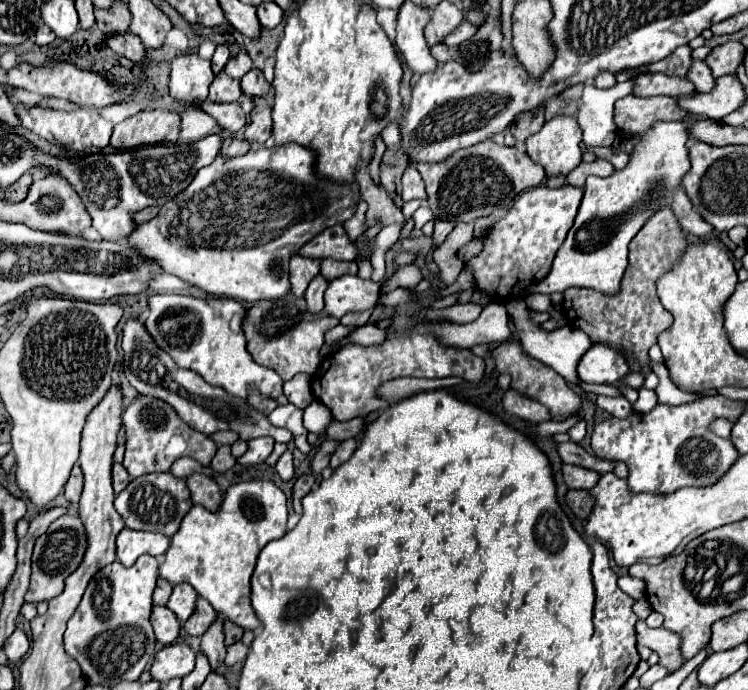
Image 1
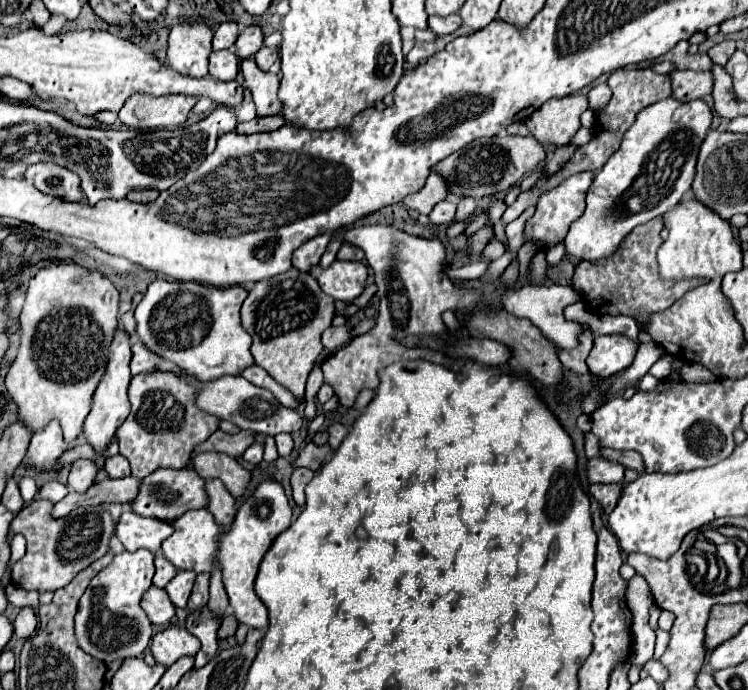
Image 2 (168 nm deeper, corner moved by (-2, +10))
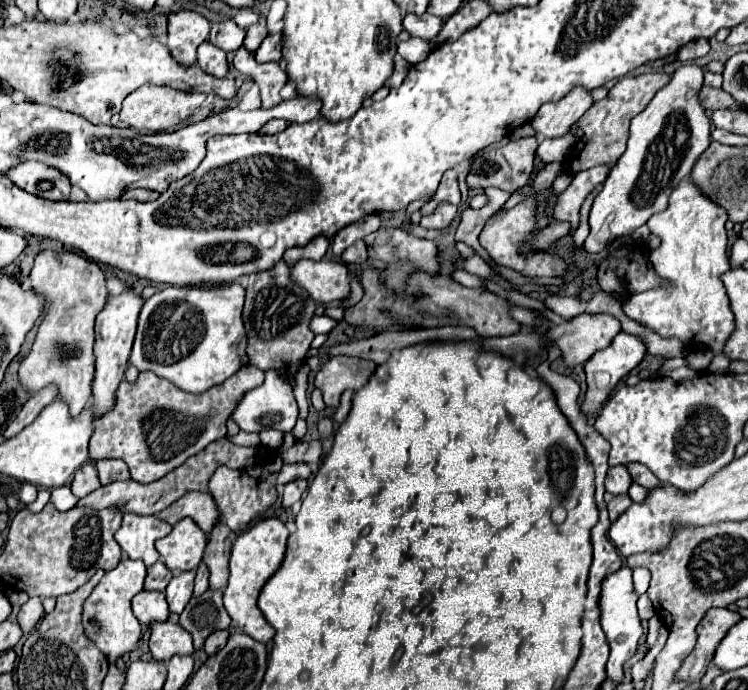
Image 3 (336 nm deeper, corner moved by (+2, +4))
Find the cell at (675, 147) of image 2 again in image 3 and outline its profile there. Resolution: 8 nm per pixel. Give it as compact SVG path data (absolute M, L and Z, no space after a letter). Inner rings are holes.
M685 64L675 70L669 84L655 94L649 106L631 120L627 150L611 168L603 182L603 190L589 212L591 232L585 240L587 252L601 252L615 238L631 236L635 228L667 208L673 188L691 174L697 158L711 142L711 120L697 98L701 86L703 68L697 64Z

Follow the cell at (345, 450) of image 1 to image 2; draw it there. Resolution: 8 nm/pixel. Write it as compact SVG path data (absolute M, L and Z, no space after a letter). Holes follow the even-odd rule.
M335 422L335 424L331 424L329 426L329 446L333 448L333 450L337 450L339 448L339 444L343 442L343 438L347 436L347 428L343 426L343 424L339 424L339 422Z

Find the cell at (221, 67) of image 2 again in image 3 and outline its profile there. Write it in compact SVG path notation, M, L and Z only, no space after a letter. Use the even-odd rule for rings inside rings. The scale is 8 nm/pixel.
M205 42L197 50L197 64L211 76L223 78L227 74L227 54L219 48L215 48L211 42Z

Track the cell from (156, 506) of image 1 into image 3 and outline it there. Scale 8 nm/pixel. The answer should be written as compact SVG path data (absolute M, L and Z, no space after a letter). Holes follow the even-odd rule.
M187 492L183 498L179 498L175 504L165 508L157 516L161 520L169 522L169 524L179 522L179 518L171 518L171 516L193 518L195 524L207 534L207 538L211 536L211 530L213 530L215 522L219 522L219 510L217 510L217 504L215 504L213 496L203 494L203 492ZM177 512L181 512L181 514L177 514Z

